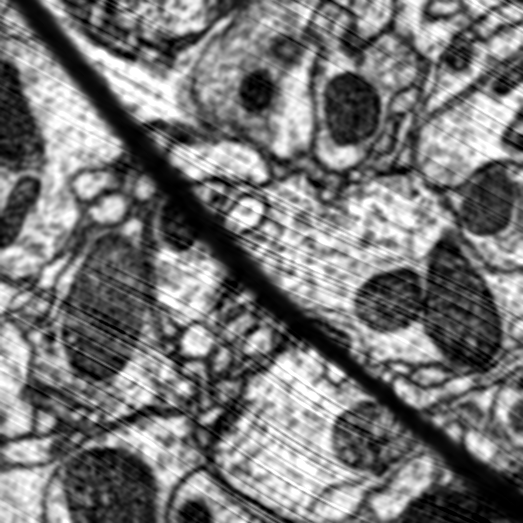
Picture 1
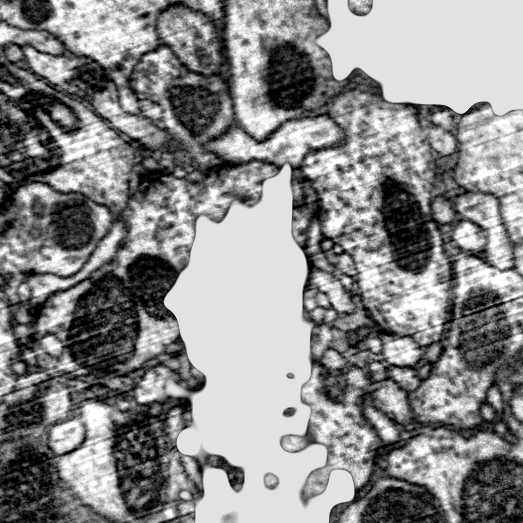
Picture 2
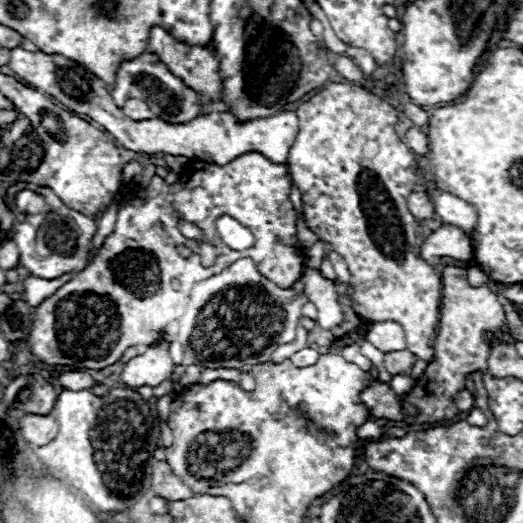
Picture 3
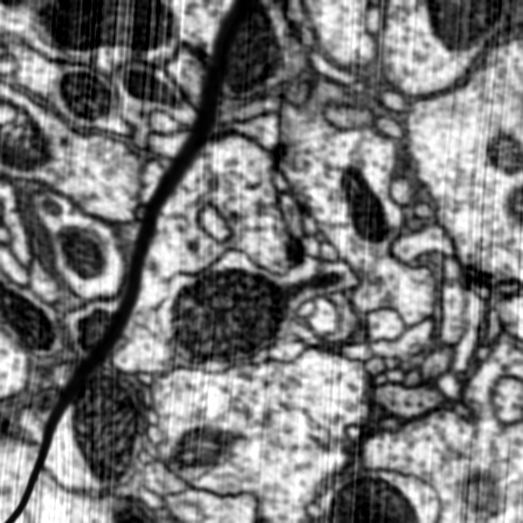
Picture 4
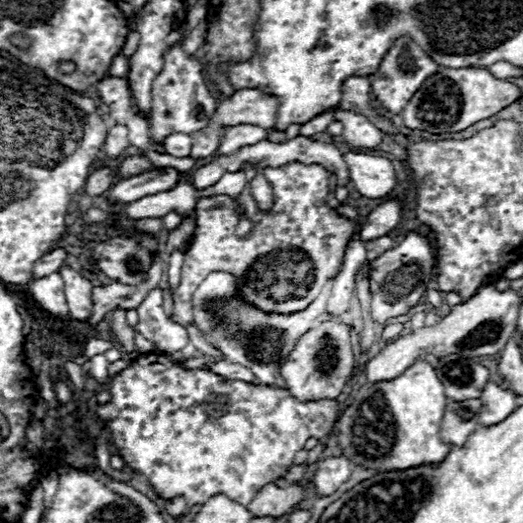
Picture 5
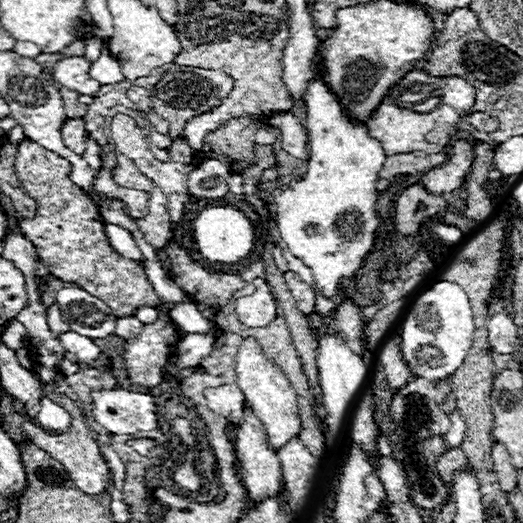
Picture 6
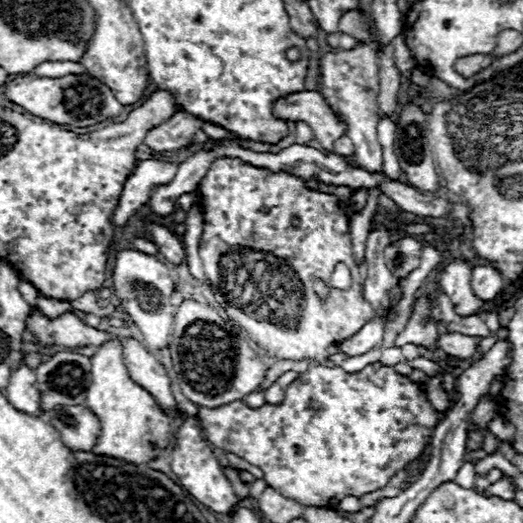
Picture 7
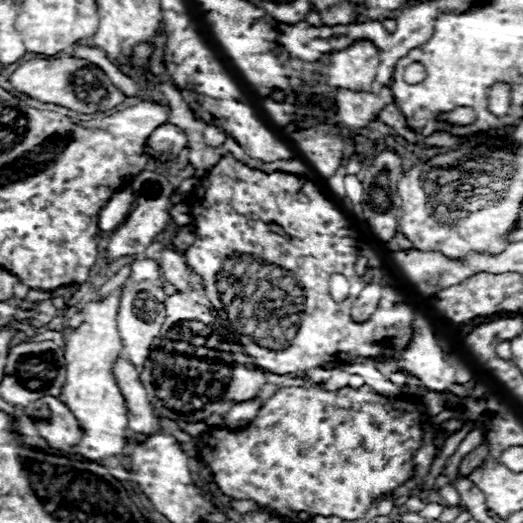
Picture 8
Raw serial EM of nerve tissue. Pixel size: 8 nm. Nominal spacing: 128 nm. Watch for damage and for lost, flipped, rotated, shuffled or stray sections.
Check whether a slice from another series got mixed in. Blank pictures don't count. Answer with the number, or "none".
6

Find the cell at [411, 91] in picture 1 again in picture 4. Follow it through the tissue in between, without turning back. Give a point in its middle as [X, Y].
[161, 123]

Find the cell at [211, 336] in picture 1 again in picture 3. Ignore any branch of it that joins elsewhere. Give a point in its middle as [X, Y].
[389, 338]

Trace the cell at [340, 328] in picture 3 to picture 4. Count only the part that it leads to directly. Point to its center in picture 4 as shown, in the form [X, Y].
[349, 319]

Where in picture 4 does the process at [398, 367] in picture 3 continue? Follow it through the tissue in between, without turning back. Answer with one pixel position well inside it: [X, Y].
[413, 342]

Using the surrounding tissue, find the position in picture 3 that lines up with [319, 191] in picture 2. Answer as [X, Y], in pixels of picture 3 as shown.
[303, 191]

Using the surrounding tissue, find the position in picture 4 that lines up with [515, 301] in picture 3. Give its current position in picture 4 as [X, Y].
[508, 298]

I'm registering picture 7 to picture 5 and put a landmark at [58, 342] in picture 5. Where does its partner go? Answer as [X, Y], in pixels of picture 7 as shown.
[473, 344]

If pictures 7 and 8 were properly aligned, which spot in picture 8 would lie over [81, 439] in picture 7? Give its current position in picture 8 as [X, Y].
[48, 438]

